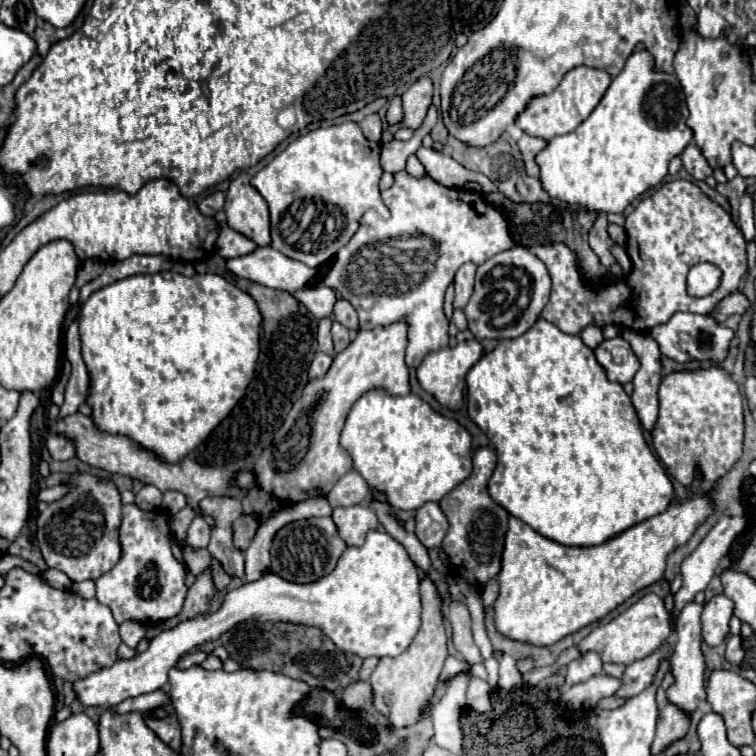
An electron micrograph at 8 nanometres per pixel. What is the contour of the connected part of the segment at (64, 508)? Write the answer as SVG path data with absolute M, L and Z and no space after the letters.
M73 475L73 491L59 501L49 503L45 511L41 511L37 519L37 543L41 555L49 567L63 571L71 581L85 581L85 579L99 579L103 573L113 569L121 559L121 545L119 545L119 523L121 523L121 497L117 487L111 481L99 481L93 475Z

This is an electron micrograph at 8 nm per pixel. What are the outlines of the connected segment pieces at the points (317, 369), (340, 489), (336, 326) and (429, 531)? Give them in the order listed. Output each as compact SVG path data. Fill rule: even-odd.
M317 351L317 353L315 353L315 357L313 357L313 363L311 363L311 367L309 367L309 379L323 377L323 375L327 373L329 365L331 365L331 357L329 357L327 353Z
M349 471L343 479L337 481L337 485L327 493L327 499L331 507L347 507L363 503L369 495L369 487L365 479L357 471Z
M333 323L331 327L331 335L333 335L333 351L339 353L349 345L349 331L347 327L343 327L341 323Z
M425 503L415 515L415 535L429 549L439 547L447 531L447 519L437 503Z

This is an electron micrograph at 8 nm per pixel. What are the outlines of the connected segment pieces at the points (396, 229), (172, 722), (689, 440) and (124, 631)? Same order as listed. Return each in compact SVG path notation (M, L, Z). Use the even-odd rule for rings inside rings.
M399 171L395 175L395 183L389 189L381 191L381 199L391 211L391 217L387 221L381 221L379 215L363 215L359 229L351 237L347 247L337 251L335 261L323 279L323 285L335 289L339 297L347 299L355 307L361 331L389 327L397 321L405 321L405 362L410 370L422 363L425 353L447 347L449 319L443 311L443 299L445 289L453 281L457 269L467 261L481 265L493 255L511 249L515 243L511 235L507 235L507 219L503 219L503 215L499 215L495 207L483 203L483 197L479 193L467 189L451 189L433 181L431 177L413 179L405 171Z
M173 711L169 713L169 717L165 719L151 719L147 713L145 713L145 723L151 731L155 731L155 735L165 743L169 745L175 753L181 753L181 727L173 715Z
M699 367L693 371L673 371L663 377L659 385L659 415L657 423L651 431L653 447L659 459L665 463L667 471L689 487L697 473L703 475L705 483L715 483L725 477L731 467L741 459L743 445L743 399L739 393L739 385L723 367Z
M127 621L121 625L121 641L125 645L129 645L131 649L137 647L137 643L145 637L145 627L141 623L135 621Z

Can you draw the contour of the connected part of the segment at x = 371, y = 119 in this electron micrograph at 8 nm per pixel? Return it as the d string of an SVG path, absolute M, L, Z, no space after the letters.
M367 115L363 121L361 121L361 131L363 135L369 139L369 141L375 141L375 143L381 143L381 133L383 133L383 125L381 125L381 119L379 115Z

